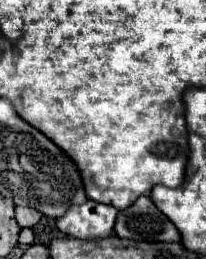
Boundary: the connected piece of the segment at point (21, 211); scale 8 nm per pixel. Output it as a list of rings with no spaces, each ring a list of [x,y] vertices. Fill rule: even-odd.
[[[16,207],[16,221],[20,227],[34,227],[40,221],[42,213],[30,207]]]

